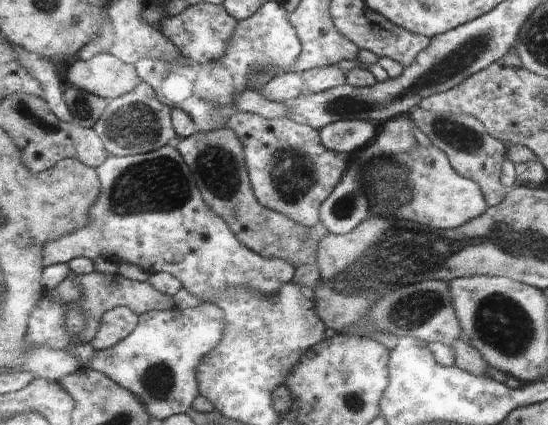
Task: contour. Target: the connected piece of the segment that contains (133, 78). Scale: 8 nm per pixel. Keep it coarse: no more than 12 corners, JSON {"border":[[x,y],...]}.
{"border":[[109,54],[69,62],[67,84],[112,100],[142,82]]}

